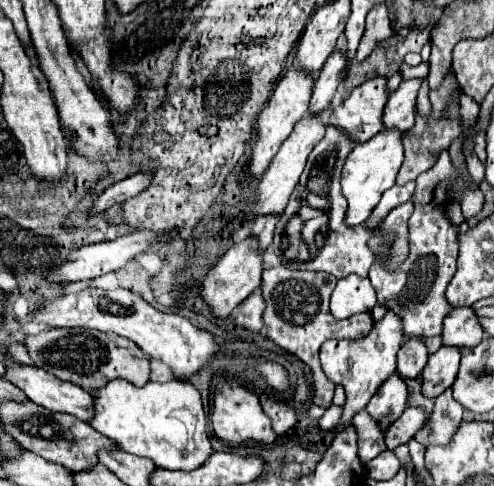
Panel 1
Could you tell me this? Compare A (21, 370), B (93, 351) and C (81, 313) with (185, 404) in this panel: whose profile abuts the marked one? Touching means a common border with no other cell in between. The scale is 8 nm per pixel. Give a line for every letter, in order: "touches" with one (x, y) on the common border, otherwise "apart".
A: touches (94, 407)
B: touches (122, 379)
C: touches (181, 381)

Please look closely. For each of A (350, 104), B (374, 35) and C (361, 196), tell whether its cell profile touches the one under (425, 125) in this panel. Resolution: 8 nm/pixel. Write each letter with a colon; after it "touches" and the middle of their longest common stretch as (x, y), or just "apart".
A: apart
B: apart
C: touches (403, 157)

